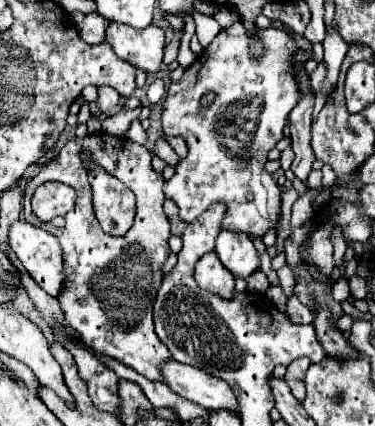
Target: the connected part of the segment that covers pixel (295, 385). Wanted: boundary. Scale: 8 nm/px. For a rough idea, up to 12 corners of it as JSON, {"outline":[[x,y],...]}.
{"outline":[[307,358],[291,362],[289,388],[297,400],[305,396],[303,376],[309,364]]}

